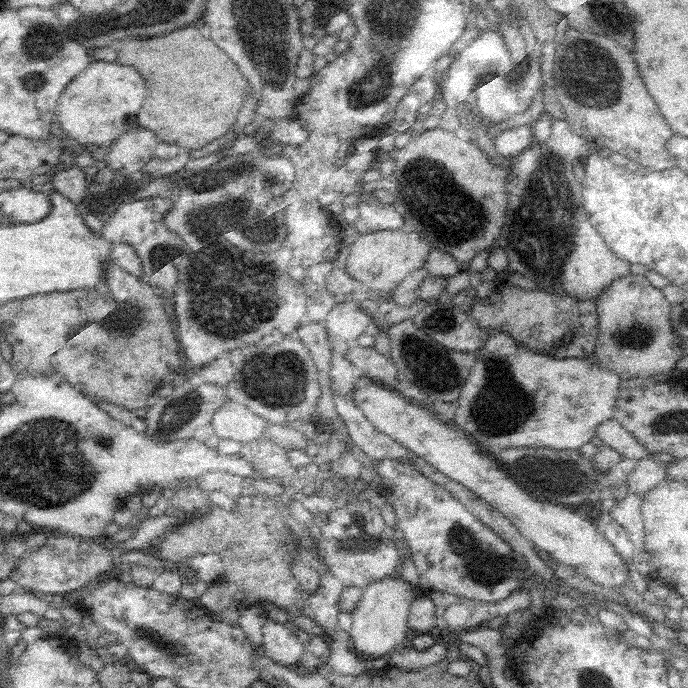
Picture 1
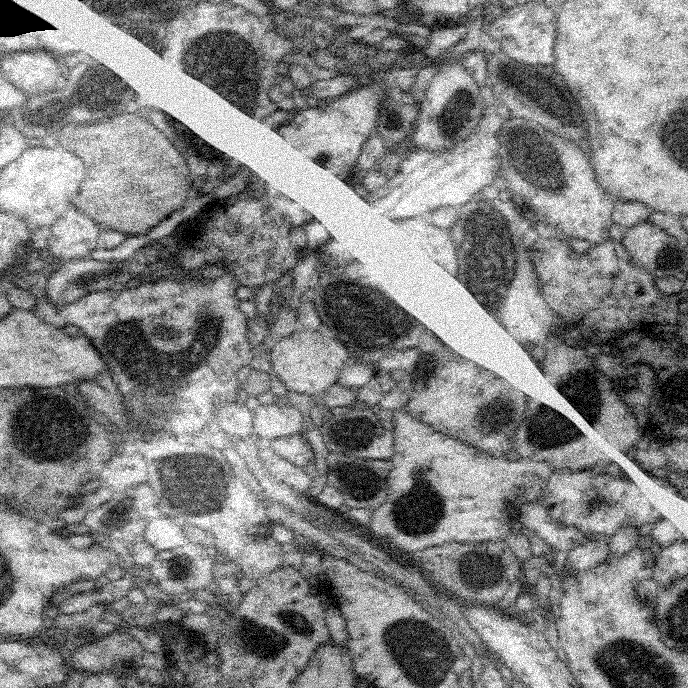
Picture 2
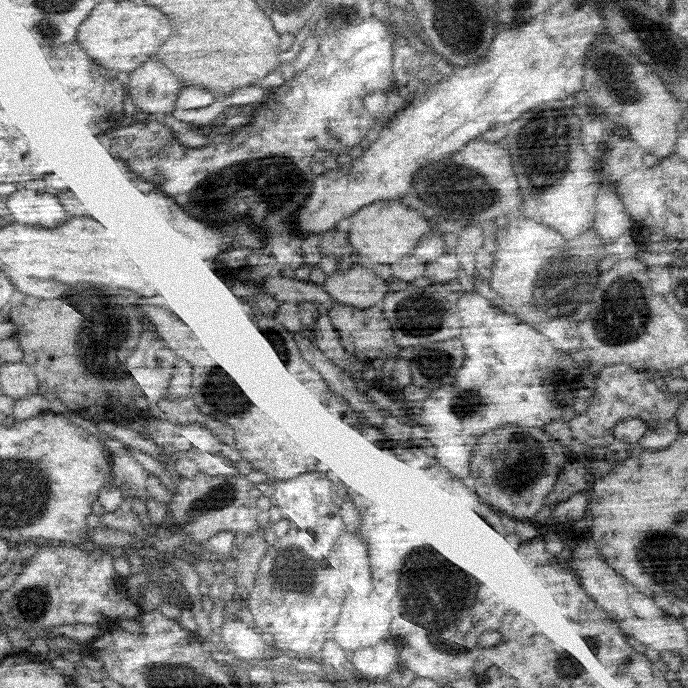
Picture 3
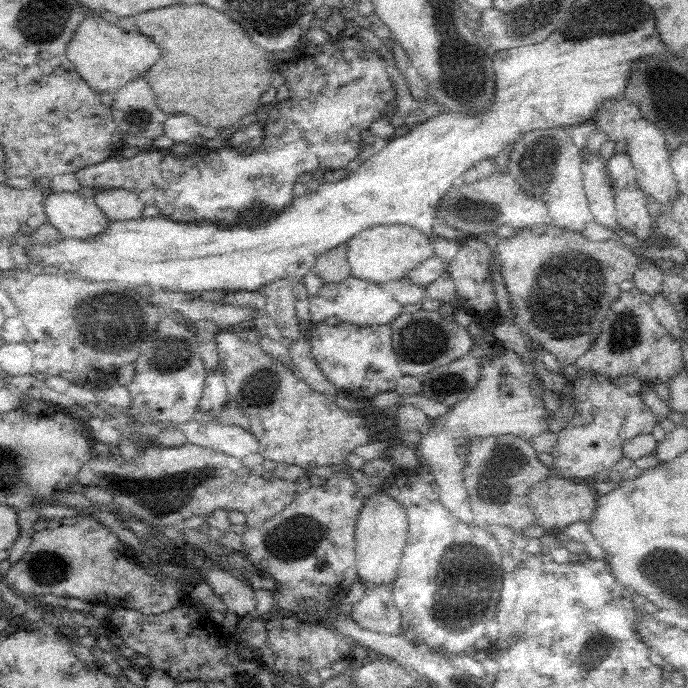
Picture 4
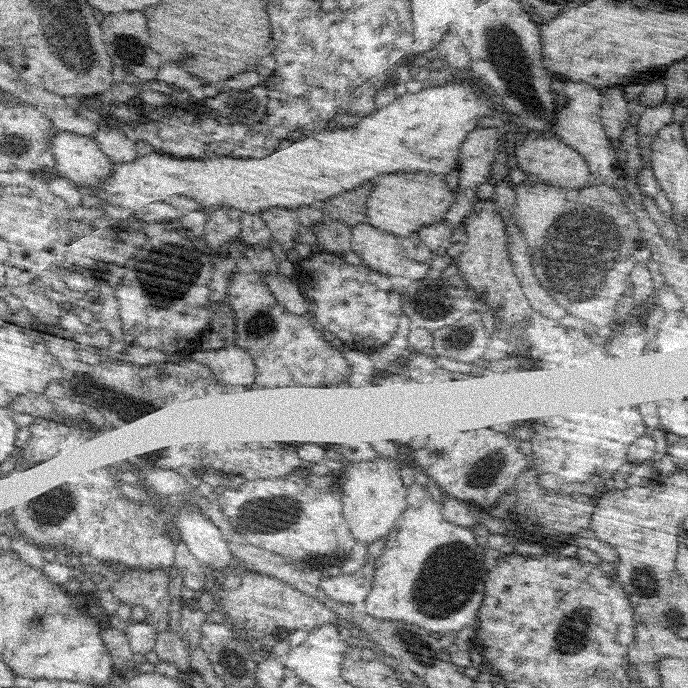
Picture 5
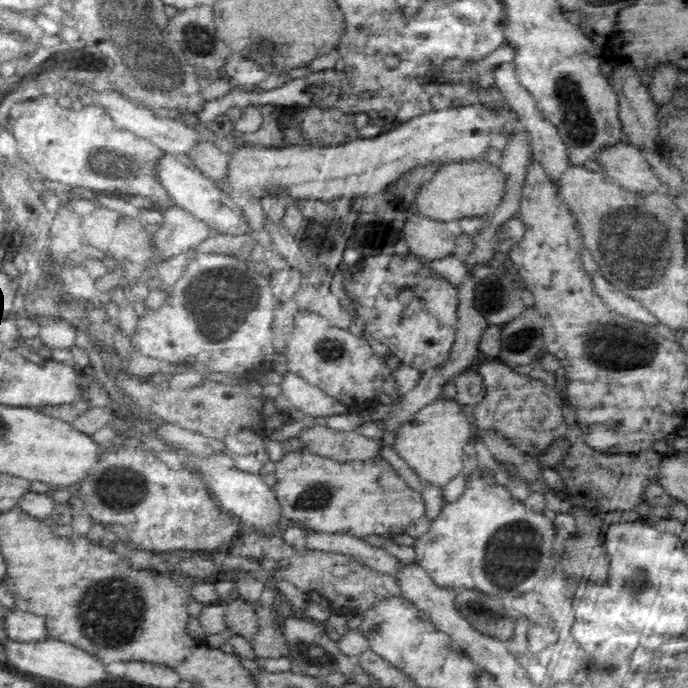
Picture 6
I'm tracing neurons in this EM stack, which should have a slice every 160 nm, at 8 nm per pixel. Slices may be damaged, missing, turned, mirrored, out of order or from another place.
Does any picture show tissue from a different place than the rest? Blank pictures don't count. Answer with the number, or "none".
none

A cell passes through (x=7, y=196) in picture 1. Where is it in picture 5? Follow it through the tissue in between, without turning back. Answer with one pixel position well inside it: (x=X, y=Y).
(x=80, y=160)

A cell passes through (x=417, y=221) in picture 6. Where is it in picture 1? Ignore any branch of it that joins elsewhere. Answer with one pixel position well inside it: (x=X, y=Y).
(x=347, y=321)

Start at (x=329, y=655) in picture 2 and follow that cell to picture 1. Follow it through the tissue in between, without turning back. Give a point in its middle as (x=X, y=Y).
(x=380, y=624)

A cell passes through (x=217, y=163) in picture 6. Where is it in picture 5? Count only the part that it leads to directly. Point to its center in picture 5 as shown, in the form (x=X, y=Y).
(x=121, y=149)

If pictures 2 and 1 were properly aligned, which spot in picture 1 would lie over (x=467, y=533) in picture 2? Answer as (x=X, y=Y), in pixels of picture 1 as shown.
(x=540, y=437)

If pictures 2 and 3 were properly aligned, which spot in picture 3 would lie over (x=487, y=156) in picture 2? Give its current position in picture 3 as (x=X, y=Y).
(x=550, y=61)

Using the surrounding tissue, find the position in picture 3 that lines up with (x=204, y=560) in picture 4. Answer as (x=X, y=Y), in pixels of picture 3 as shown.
(x=200, y=587)

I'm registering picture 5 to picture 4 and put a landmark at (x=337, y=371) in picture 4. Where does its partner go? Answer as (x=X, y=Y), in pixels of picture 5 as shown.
(x=337, y=313)

